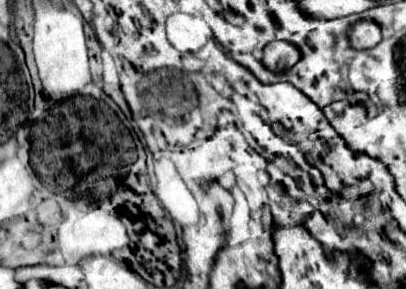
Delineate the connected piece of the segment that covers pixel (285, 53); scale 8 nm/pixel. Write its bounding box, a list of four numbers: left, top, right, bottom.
[263,41,301,71]

